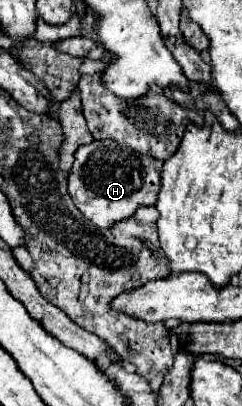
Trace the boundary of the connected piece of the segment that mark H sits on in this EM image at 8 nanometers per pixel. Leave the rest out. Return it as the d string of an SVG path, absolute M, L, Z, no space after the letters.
M93 140L75 152L75 162L69 172L69 196L81 214L99 228L127 220L141 206L153 206L161 190L161 166L145 154L137 154L113 140Z

